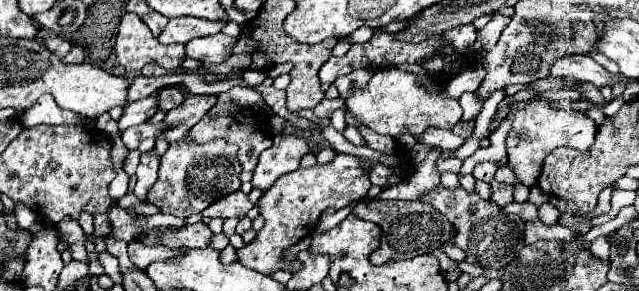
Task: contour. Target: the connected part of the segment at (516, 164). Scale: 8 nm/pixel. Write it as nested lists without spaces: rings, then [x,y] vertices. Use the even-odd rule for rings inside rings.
[[[536,100],[532,104],[528,104],[524,110],[516,112],[512,116],[512,130],[506,138],[506,146],[508,146],[508,164],[512,166],[512,170],[516,172],[518,180],[526,186],[534,186],[536,178],[540,174],[542,162],[546,158],[546,154],[558,146],[570,146],[574,150],[588,150],[594,142],[596,136],[596,124],[594,120],[590,120],[588,116],[584,116],[580,110],[554,110],[548,102]],[[524,132],[528,138],[518,138],[516,134]]]

